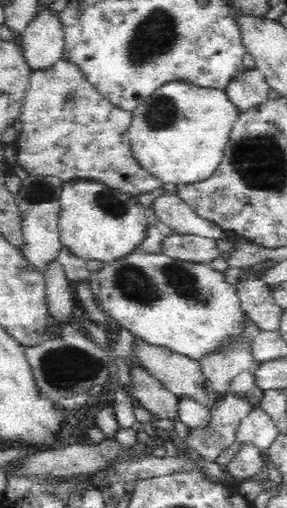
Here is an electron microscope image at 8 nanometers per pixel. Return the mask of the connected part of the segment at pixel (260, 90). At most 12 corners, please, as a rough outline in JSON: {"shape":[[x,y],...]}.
{"shape":[[257,68],[226,87],[241,111],[269,100],[269,82]]}

